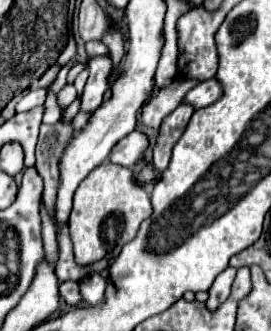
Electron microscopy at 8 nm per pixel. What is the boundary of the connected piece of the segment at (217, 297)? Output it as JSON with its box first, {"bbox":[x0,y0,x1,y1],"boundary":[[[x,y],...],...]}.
{"bbox":[206,273,232,311],"boundary":[[[220,273],[210,289],[210,297],[206,301],[206,307],[208,311],[216,311],[218,305],[222,305],[228,295],[230,295],[230,287],[232,287],[232,275],[230,273]]]}

